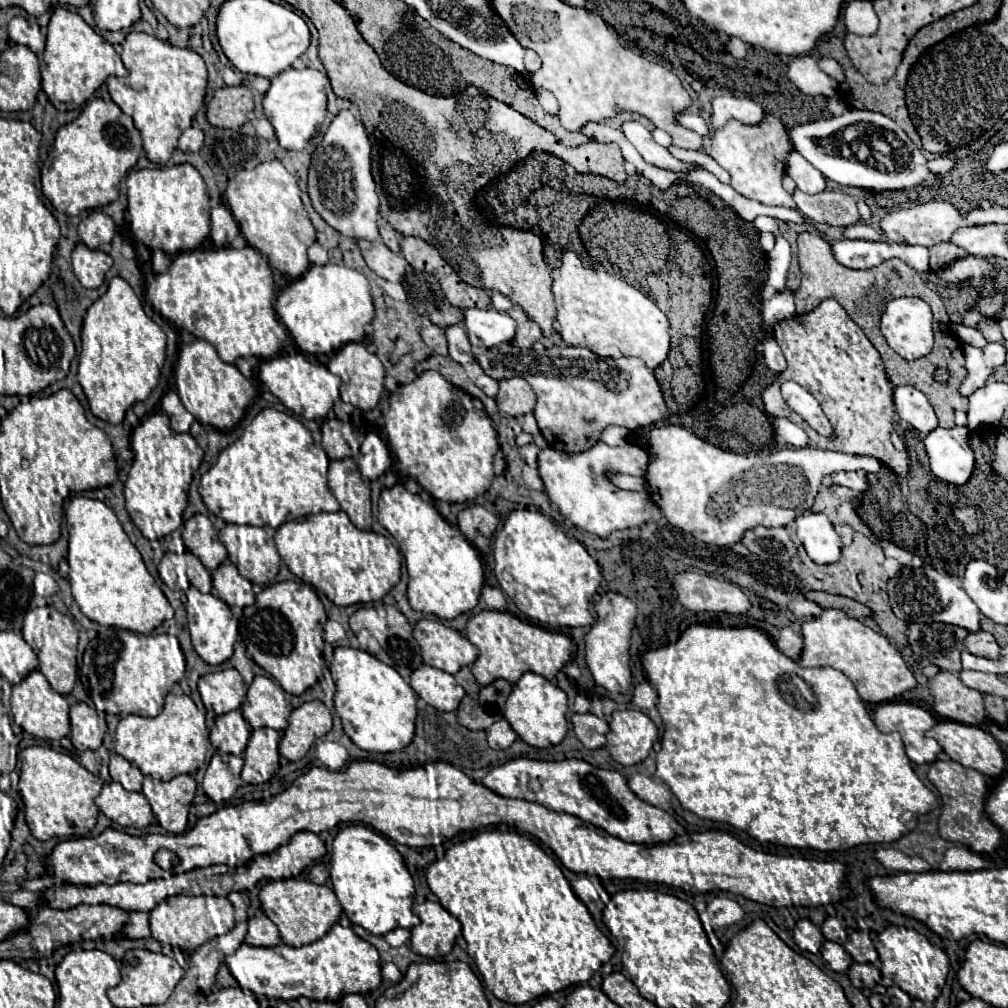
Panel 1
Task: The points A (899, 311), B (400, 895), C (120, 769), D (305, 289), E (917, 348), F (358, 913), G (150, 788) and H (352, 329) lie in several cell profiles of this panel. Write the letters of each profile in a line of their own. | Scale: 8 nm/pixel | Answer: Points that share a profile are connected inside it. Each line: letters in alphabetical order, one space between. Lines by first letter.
A E
B F
C
D H
G

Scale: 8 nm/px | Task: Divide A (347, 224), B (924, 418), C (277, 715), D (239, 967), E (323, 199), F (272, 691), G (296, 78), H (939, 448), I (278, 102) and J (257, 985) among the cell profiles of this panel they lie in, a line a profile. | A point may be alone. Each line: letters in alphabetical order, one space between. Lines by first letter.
A E
B
C F
D J
G I
H

